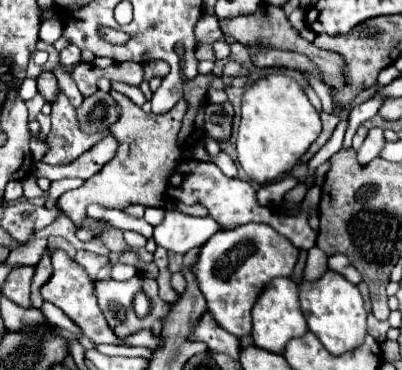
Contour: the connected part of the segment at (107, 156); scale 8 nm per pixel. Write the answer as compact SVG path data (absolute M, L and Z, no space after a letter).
M108 133L100 143L96 143L88 153L84 153L80 159L76 159L70 165L48 165L44 161L36 163L36 177L46 177L50 181L66 179L66 177L82 177L90 179L94 173L98 173L118 151L118 141Z

